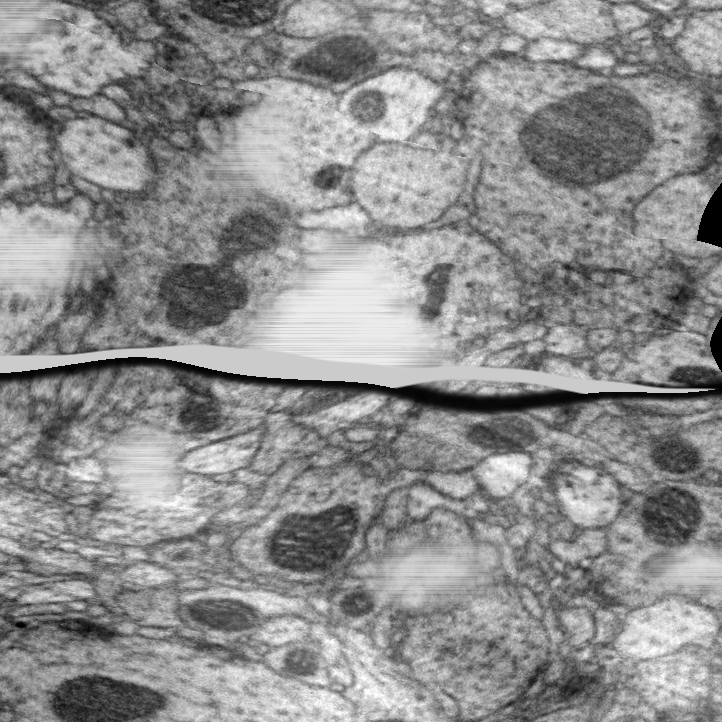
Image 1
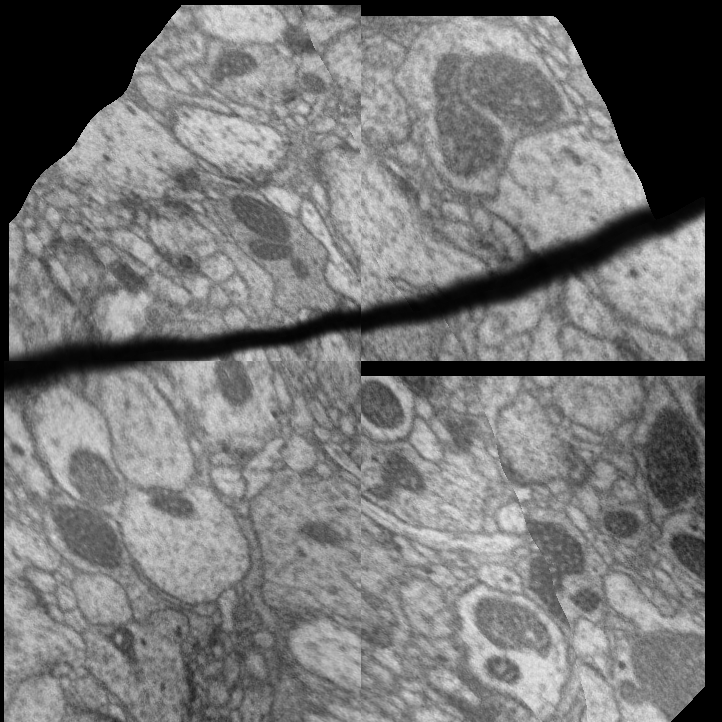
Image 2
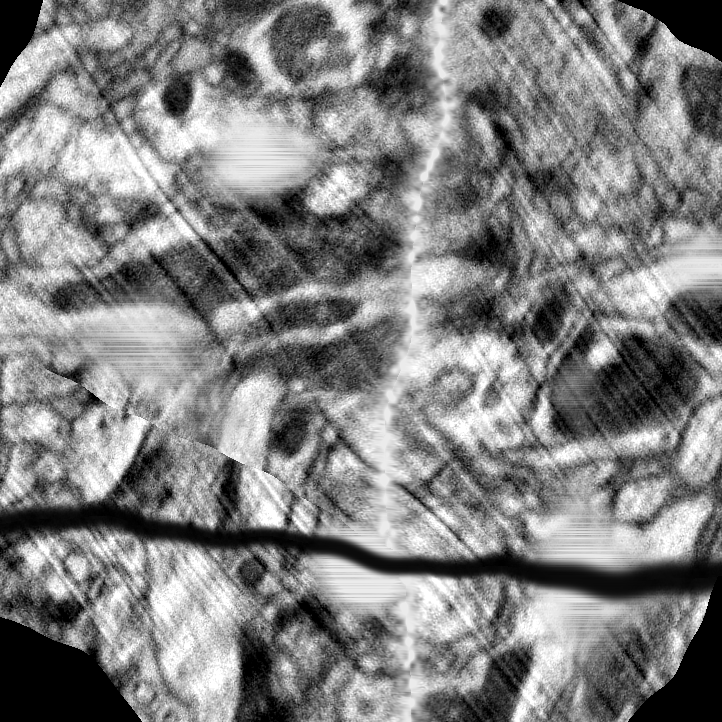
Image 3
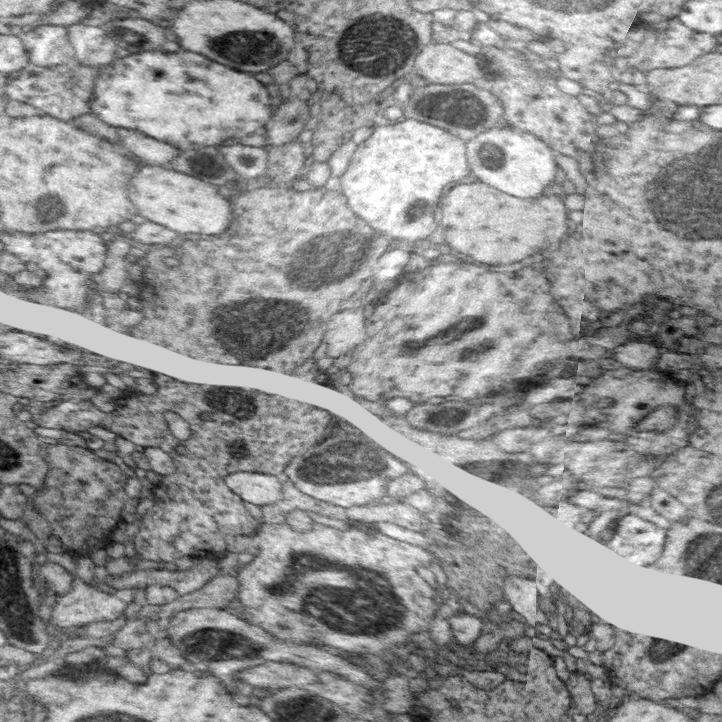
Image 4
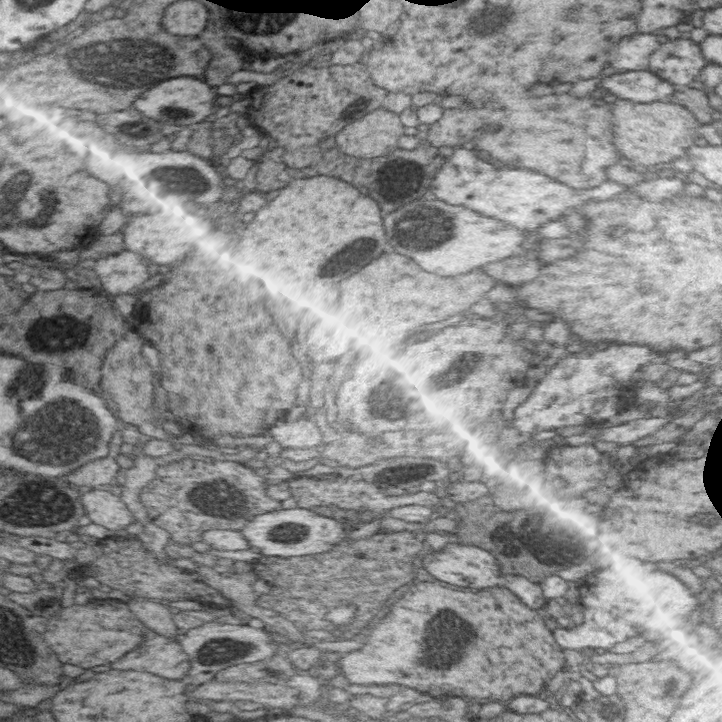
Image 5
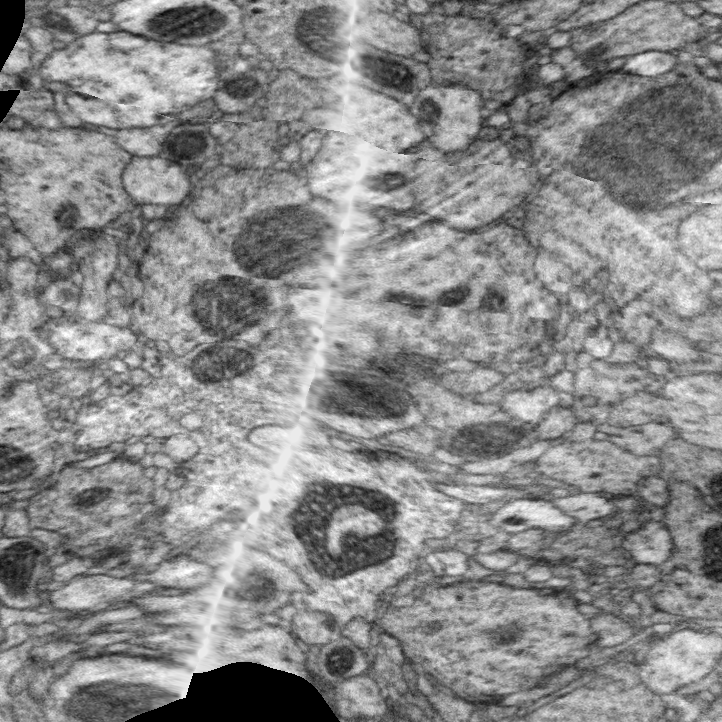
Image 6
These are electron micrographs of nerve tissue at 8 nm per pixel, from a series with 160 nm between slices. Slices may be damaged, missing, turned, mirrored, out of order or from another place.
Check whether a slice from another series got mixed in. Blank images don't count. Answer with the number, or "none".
3

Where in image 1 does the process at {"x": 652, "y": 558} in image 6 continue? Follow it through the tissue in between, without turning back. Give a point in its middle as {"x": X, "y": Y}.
{"x": 590, "y": 496}

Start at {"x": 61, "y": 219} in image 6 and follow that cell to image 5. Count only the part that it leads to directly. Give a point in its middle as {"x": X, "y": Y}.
{"x": 22, "y": 193}

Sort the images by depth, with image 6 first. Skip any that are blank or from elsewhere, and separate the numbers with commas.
6, 4, 1, 2, 5

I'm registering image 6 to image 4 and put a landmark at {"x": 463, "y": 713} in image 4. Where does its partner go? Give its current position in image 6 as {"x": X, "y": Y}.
{"x": 444, "y": 625}

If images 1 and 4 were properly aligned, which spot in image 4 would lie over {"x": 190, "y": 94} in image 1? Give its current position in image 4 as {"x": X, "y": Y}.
{"x": 303, "y": 141}

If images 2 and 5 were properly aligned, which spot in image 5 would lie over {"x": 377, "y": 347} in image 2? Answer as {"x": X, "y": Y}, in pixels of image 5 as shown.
{"x": 328, "y": 559}

